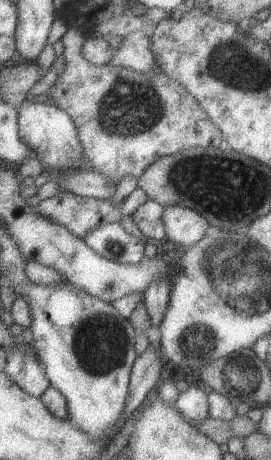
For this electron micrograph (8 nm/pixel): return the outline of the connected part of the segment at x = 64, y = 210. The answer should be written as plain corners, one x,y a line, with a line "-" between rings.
140,187
128,195
127,200
122,201
120,207
114,207
112,200
79,196
72,192
60,190
58,195
41,200
35,207
40,215
52,219
52,221
58,223
58,225
68,227
74,235
78,235
78,237
84,239
90,231
94,231
96,227
100,227
100,225
104,225
104,223
120,222
124,216
131,216
132,213
134,213
138,207
142,207
146,201
150,201
150,197
148,193

